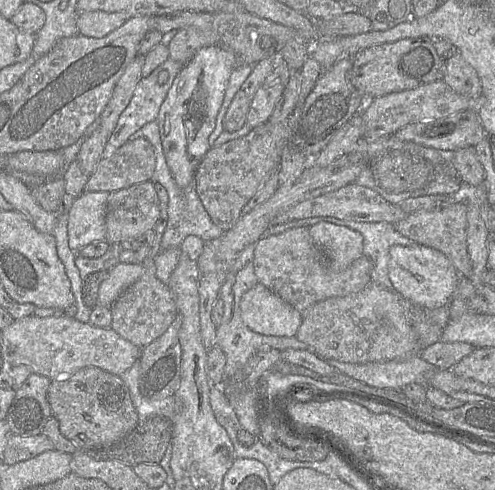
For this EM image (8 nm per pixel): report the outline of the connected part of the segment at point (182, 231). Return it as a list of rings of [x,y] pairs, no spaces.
[[[153,121],[146,124],[133,135],[131,135],[129,141],[134,141],[139,138],[145,138],[152,144],[154,148],[156,167],[151,181],[153,183],[161,183],[167,190],[169,196],[168,222],[162,238],[161,250],[175,247],[180,248],[180,244],[188,235],[195,235],[201,238],[204,242],[219,238],[223,234],[223,230],[221,230],[212,222],[199,196],[197,195],[194,183],[186,189],[182,189],[177,185],[166,162],[158,123]]]

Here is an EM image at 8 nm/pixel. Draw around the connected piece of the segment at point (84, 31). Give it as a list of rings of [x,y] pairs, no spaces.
[[[91,11],[77,15],[79,34],[86,37],[103,38],[122,26],[130,17],[124,12]]]

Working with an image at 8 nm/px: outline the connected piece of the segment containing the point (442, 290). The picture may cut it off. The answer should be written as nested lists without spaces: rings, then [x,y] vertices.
[[[417,243],[409,246],[394,245],[390,248],[388,275],[395,292],[413,305],[427,309],[448,305],[461,277],[446,255]]]

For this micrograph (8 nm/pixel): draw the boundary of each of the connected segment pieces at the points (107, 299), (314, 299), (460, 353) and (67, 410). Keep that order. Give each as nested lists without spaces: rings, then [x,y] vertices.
[[[141,263],[117,264],[100,285],[97,305],[110,308],[129,286],[141,278],[144,271]]]
[[[309,227],[292,228],[277,235],[261,238],[255,244],[254,273],[258,283],[301,314],[322,300],[363,290],[372,282],[372,268],[372,261],[362,255],[343,272],[332,272],[327,266],[326,253],[313,241]]]
[[[438,342],[420,352],[422,359],[434,365],[438,370],[452,370],[464,357],[476,348],[466,342]]]
[[[85,367],[73,374],[52,380],[48,389],[48,400],[53,416],[59,422],[61,434],[73,441],[80,450],[93,450],[117,444],[139,424],[139,416],[125,382],[120,376],[98,367]]]

